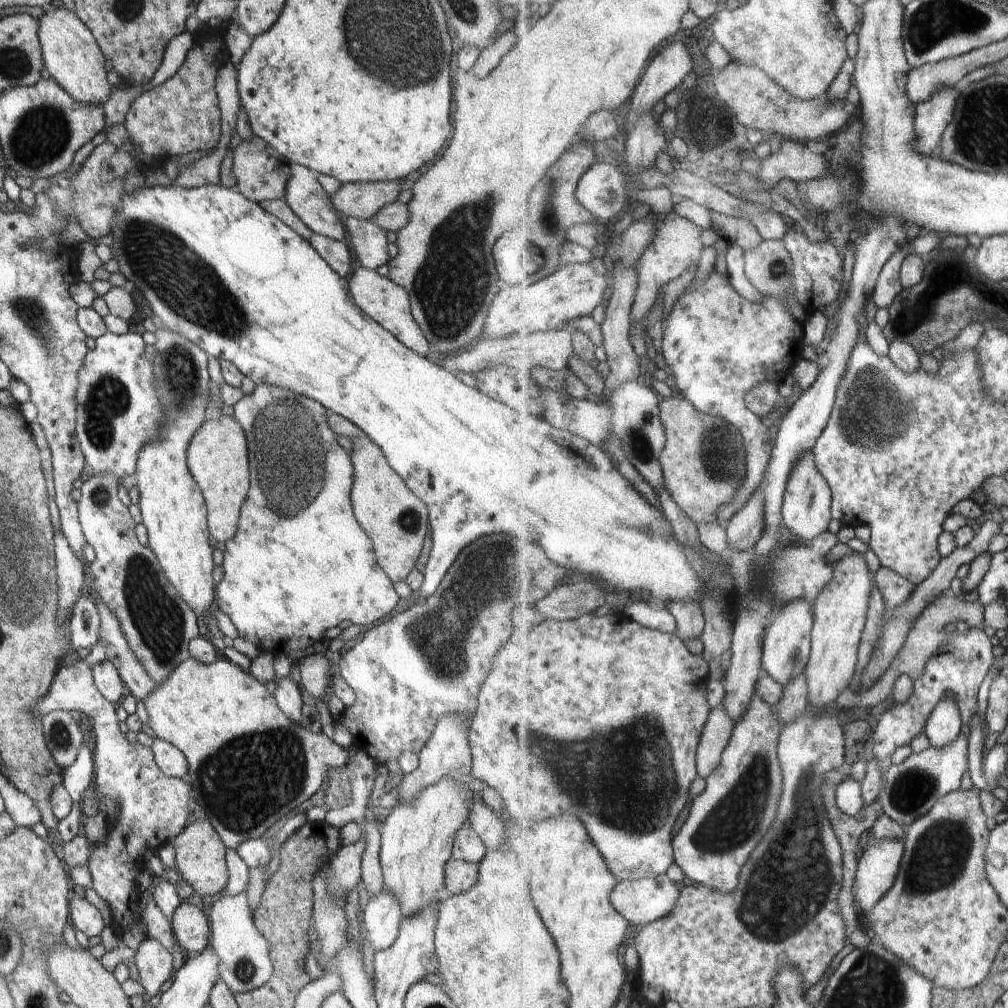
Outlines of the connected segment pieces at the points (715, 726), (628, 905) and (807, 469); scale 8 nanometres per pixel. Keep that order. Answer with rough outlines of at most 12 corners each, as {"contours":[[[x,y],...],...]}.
{"contours":[[[716,708],[698,754],[704,779],[722,764],[737,721]],[[668,875],[619,881],[612,904],[647,927],[676,910]],[[814,450],[786,490],[783,521],[798,538],[830,530],[834,496]]]}

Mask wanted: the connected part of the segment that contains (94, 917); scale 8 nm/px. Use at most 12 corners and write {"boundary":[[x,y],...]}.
{"boundary":[[80,891],[69,900],[69,920],[88,938],[108,925]]}

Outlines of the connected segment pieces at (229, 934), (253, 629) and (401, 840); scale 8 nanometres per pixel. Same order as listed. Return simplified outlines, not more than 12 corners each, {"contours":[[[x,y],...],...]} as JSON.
{"contours":[[[246,891],[212,904],[209,946],[234,993],[274,972]],[[322,404],[233,406],[250,486],[214,609],[290,654],[400,598]],[[452,776],[380,824],[383,888],[402,920],[446,896],[470,800]]]}

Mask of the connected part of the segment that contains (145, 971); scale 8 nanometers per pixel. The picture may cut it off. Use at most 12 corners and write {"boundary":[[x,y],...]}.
{"boundary":[[153,938],[138,945],[132,964],[146,997],[173,978],[172,953]]}

